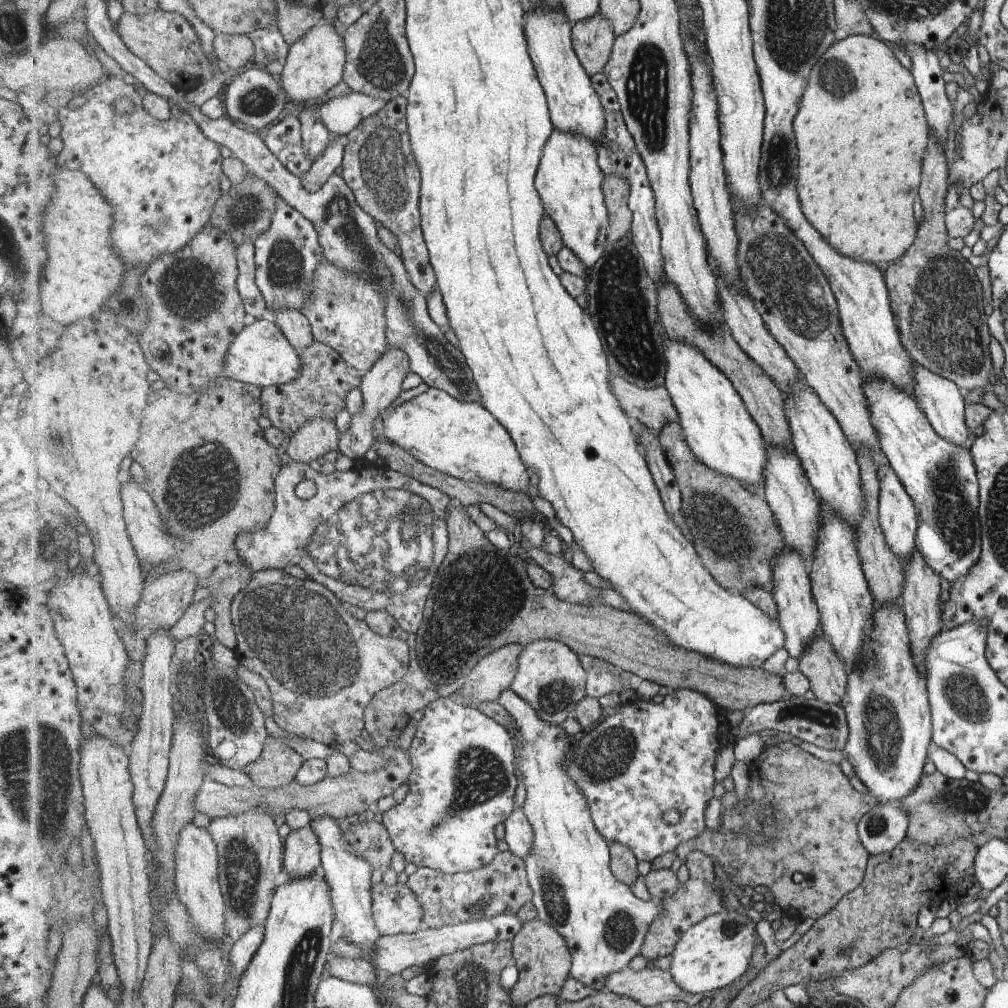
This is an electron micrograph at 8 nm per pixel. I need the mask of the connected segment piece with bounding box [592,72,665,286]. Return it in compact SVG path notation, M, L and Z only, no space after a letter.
M605 72L592 77L592 83L606 110L606 128L600 136L600 139L596 142L600 167L605 174L605 178L611 175L619 175L626 179L630 186L628 201L634 214L632 222L633 243L643 260L644 267L649 273L649 276L656 282L656 285L659 286L665 281L665 270L664 256L662 253L662 234L656 211L656 196L651 181L649 180L644 160L639 154L634 136L629 132L627 123L625 122L622 104L620 103L620 98L617 96L616 90L611 86Z

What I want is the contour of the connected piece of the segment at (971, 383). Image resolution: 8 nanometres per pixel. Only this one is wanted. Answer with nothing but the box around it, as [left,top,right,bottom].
[884,238,992,391]

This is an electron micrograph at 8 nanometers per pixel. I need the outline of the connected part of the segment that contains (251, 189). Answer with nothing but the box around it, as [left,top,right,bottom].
[211,172,279,246]

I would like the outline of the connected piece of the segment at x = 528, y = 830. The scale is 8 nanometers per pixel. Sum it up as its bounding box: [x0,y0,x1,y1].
[505,808,535,860]

